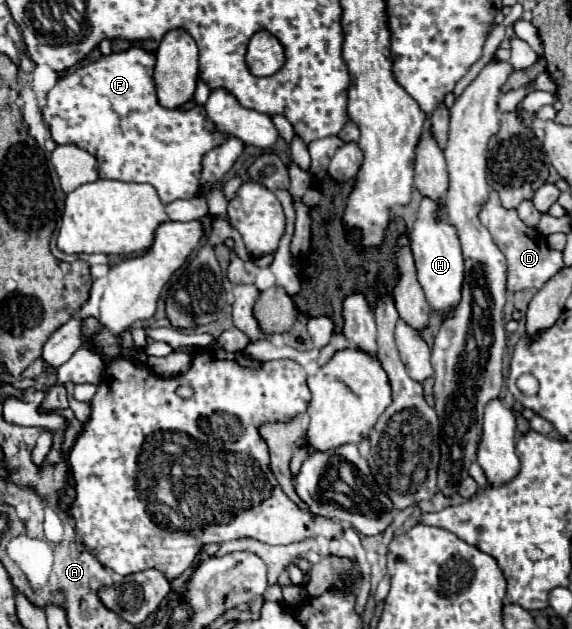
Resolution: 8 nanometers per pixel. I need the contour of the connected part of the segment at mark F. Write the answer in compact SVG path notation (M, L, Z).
M139 46L111 52L63 74L47 94L41 112L53 142L57 146L75 144L93 154L103 180L151 184L161 202L169 204L199 194L203 156L229 136L215 128L199 104L189 110L163 108L157 100L153 68L155 54Z

